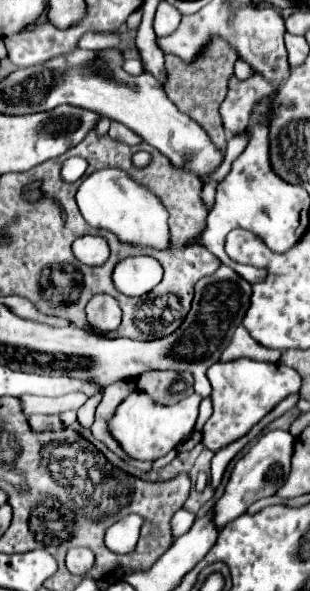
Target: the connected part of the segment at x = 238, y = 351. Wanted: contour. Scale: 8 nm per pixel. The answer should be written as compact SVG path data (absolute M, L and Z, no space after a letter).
M238 326L232 336L232 342L221 354L220 361L229 362L236 358L252 358L258 362L278 362L280 352L274 348L264 348L248 334L244 326Z

